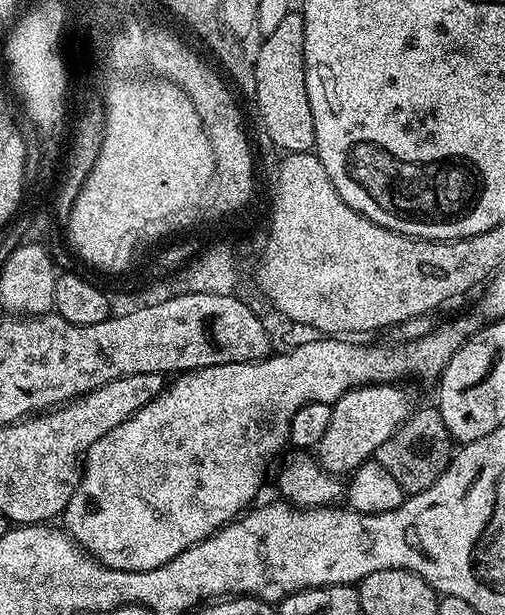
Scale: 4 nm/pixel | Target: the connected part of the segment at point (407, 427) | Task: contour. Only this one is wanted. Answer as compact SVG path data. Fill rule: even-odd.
M437 407L422 408L411 411L410 417L380 446L376 458L396 482L400 482L403 493L413 494L428 490L440 474L450 465L450 458L456 451L455 441L450 439L448 426L444 426L444 418L439 414Z

